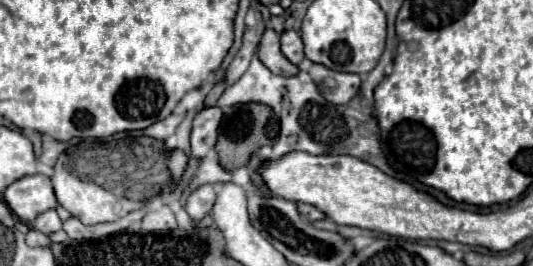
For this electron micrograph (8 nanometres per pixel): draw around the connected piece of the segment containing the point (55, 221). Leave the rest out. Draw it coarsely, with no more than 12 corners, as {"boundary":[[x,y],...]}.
{"boundary":[[57,211],[41,213],[33,227],[51,235],[61,229]]}

